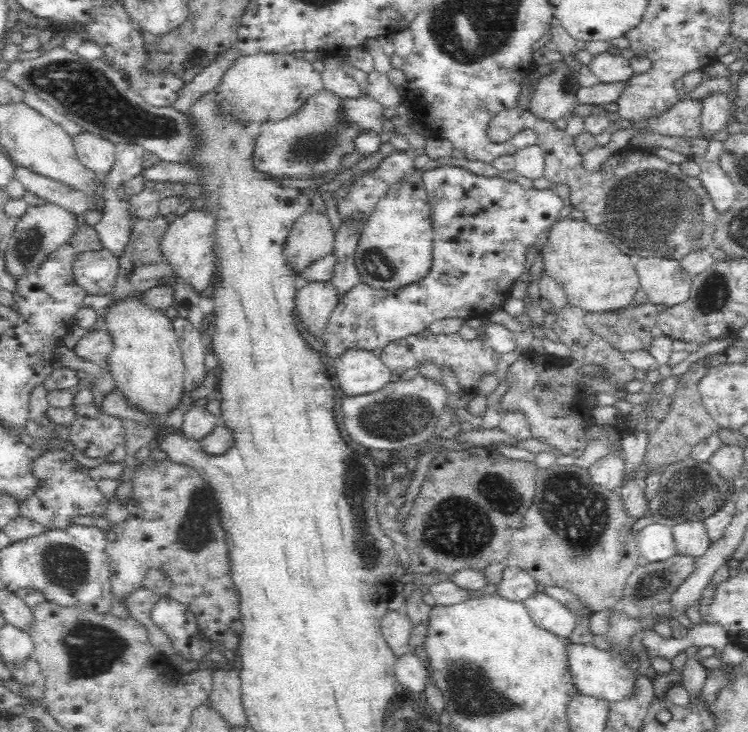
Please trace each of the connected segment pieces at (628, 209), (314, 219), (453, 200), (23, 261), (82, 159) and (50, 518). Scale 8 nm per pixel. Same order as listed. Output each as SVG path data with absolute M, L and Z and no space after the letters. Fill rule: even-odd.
M518 106L506 109L493 116L490 121L488 139L498 146L504 146L512 138L515 130L527 128L537 135L537 144L543 150L545 170L543 177L553 184L566 184L570 188L569 200L576 210L584 212L584 221L595 226L604 236L617 246L624 254L633 259L660 257L680 260L691 249L706 249L714 240L715 220L718 220L718 211L714 210L708 191L704 188L699 177L691 177L681 170L678 164L668 164L654 152L640 149L620 148L602 164L596 172L588 172L582 166L582 155L575 147L571 137L561 124L540 118L529 110Z
M314 205L301 214L287 236L285 251L293 269L300 275L308 264L332 253L334 230L328 215L316 211Z
M457 164L455 166L442 165L441 167L434 168L434 170L423 172L423 181L430 198L429 205L432 207L430 220L433 228L433 248L432 262L428 274L424 278L398 289L378 289L362 281L354 284L352 288L348 288L339 297L334 310L332 310L326 322L326 326L322 330L322 334L320 334L320 339L325 345L326 352L330 358L337 361L348 350L372 351L376 350L376 348L381 348L382 350L387 344L393 343L398 339L405 339L407 336L417 335L435 320L488 318L491 312L502 309L504 302L511 296L512 283L518 280L518 278L526 277L526 252L528 252L528 248L531 248L535 244L534 242L536 242L536 238L540 232L546 231L560 219L560 210L565 205L563 203L564 200L552 189L536 189L532 187L526 190L520 183L517 183L517 177L511 180L503 179L501 176L484 177L482 175L472 174L471 170L466 170L466 168L459 168Z
M44 201L44 204L40 204L40 206L28 205L26 212L16 219L9 245L1 256L1 261L7 266L9 274L15 278L22 276L28 269L34 269L43 260L46 260L51 252L66 244L68 238L75 233L76 217L77 214L70 209L53 202Z
M88 131L72 140L79 162L100 178L108 176L116 164L115 144Z
M65 450L50 451L33 462L39 486L26 502L19 504L19 515L43 524L48 529L64 528L74 516L104 516L109 501L105 499L97 482L77 469L80 464Z

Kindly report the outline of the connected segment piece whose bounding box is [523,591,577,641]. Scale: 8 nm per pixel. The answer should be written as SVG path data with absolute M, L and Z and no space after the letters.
M542 591L530 596L523 603L530 611L534 624L565 641L577 625L576 617L569 608L566 608L566 605L560 604L554 597Z

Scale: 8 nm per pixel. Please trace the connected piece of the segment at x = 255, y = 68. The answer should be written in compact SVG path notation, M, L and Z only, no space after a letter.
M256 52L250 55L242 55L227 70L222 77L221 83L217 86L225 97L225 108L229 112L237 112L241 120L245 122L266 122L266 120L282 120L291 113L296 112L308 96L323 88L321 73L314 70L312 63L302 58L295 58L292 53L286 52Z

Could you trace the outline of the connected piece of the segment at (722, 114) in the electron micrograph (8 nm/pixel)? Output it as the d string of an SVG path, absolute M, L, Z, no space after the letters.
M710 92L700 100L701 130L705 134L723 133L732 117L731 95L724 92Z

